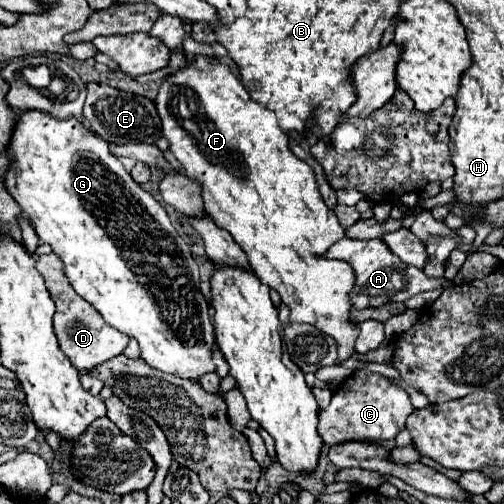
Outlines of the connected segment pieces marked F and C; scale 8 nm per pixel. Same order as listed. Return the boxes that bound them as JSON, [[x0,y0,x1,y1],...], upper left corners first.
[[155,57,359,365],[319,369,413,445]]

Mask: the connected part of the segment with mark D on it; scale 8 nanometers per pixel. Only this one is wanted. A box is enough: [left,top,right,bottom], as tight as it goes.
[37,253,129,373]

